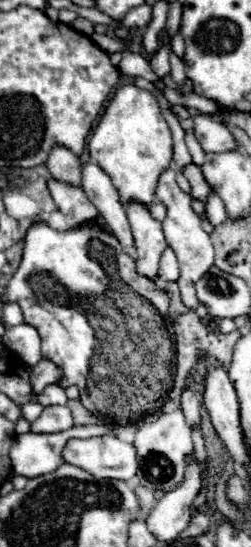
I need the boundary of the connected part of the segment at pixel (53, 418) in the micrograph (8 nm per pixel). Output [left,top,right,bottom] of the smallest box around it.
[32,406,74,432]

